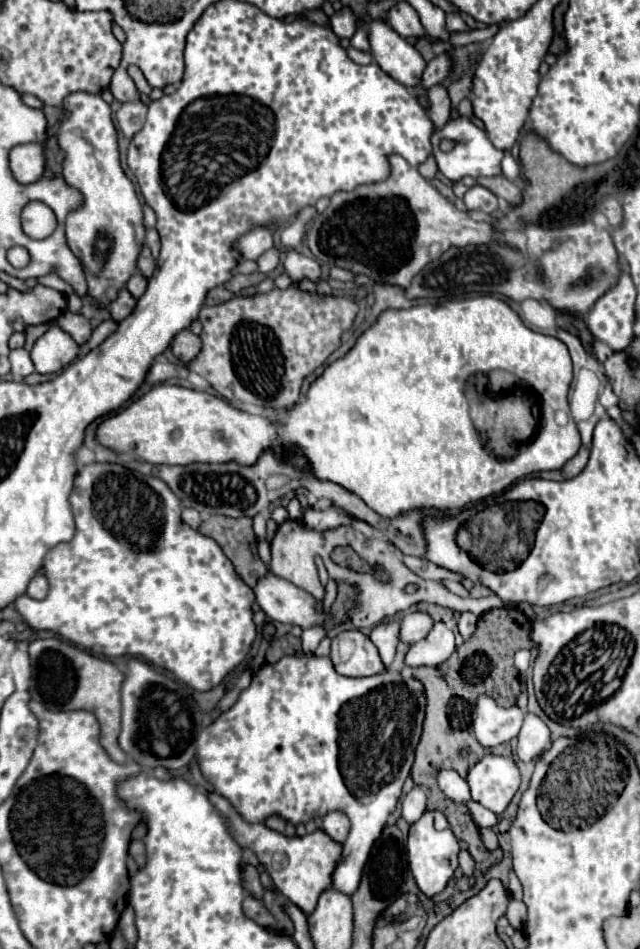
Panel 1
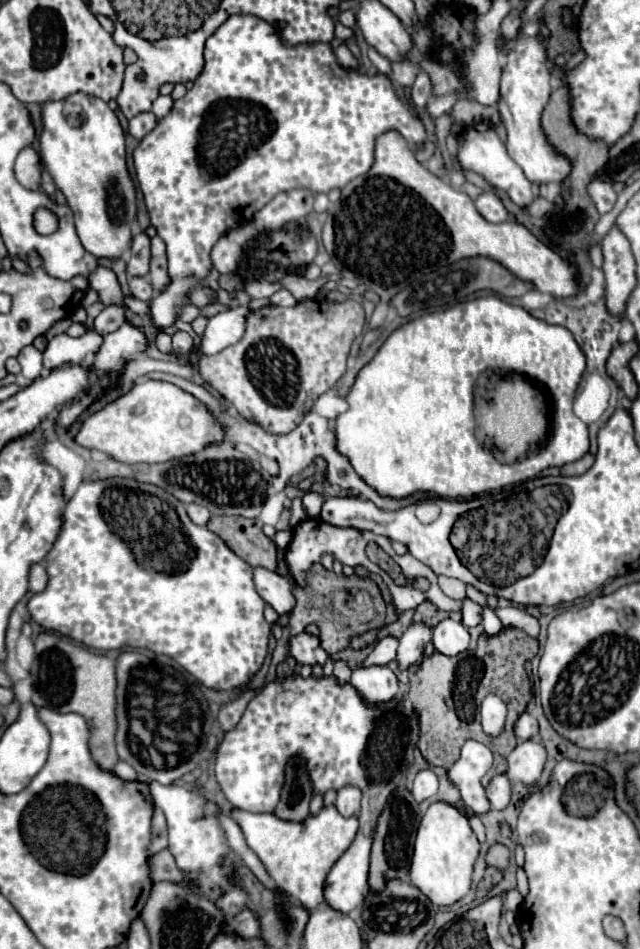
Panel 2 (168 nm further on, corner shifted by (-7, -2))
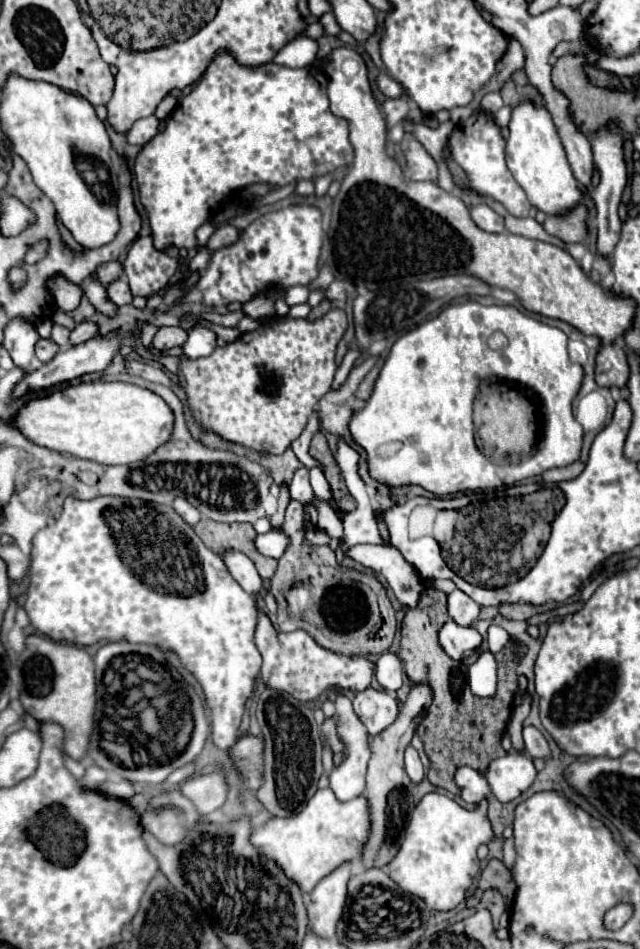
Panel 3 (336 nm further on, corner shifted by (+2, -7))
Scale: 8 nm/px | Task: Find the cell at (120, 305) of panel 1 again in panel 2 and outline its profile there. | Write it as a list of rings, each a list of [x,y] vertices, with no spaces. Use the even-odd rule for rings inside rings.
[[[108,305],[108,307],[96,317],[94,329],[96,329],[100,335],[108,335],[108,333],[116,331],[124,321],[126,321],[124,307],[120,307],[120,305]]]

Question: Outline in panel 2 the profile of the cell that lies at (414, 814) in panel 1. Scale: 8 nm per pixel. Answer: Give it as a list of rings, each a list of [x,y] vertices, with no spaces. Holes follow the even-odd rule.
[[[430,769],[420,771],[416,775],[416,779],[414,779],[414,789],[412,789],[414,801],[422,803],[424,799],[432,797],[436,791],[438,791],[438,779],[436,779],[436,775]]]

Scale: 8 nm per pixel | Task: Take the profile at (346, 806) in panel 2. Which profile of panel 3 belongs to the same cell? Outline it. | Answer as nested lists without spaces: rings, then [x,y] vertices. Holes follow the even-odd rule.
[[[337,694],[335,706],[337,706],[337,734],[339,734],[341,742],[345,744],[345,756],[331,770],[331,788],[339,800],[351,800],[353,796],[363,794],[363,790],[365,790],[365,774],[367,774],[367,764],[371,758],[369,732],[367,732],[365,724],[359,720],[359,716],[355,714],[353,704],[345,694]]]

